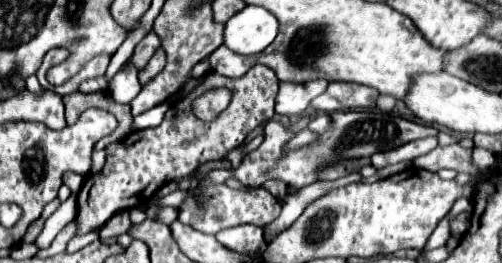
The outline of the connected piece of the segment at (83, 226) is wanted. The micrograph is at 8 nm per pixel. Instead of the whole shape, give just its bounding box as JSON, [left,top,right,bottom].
[78,65,278,233]

